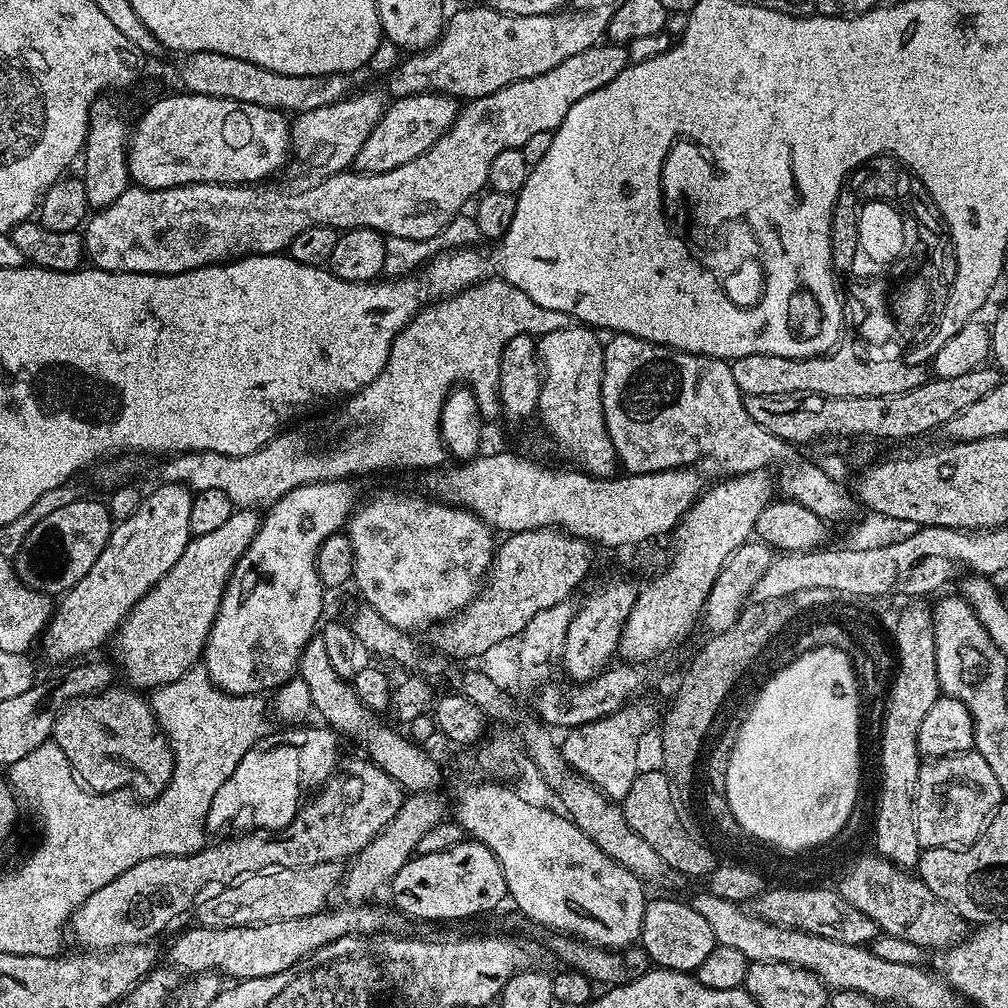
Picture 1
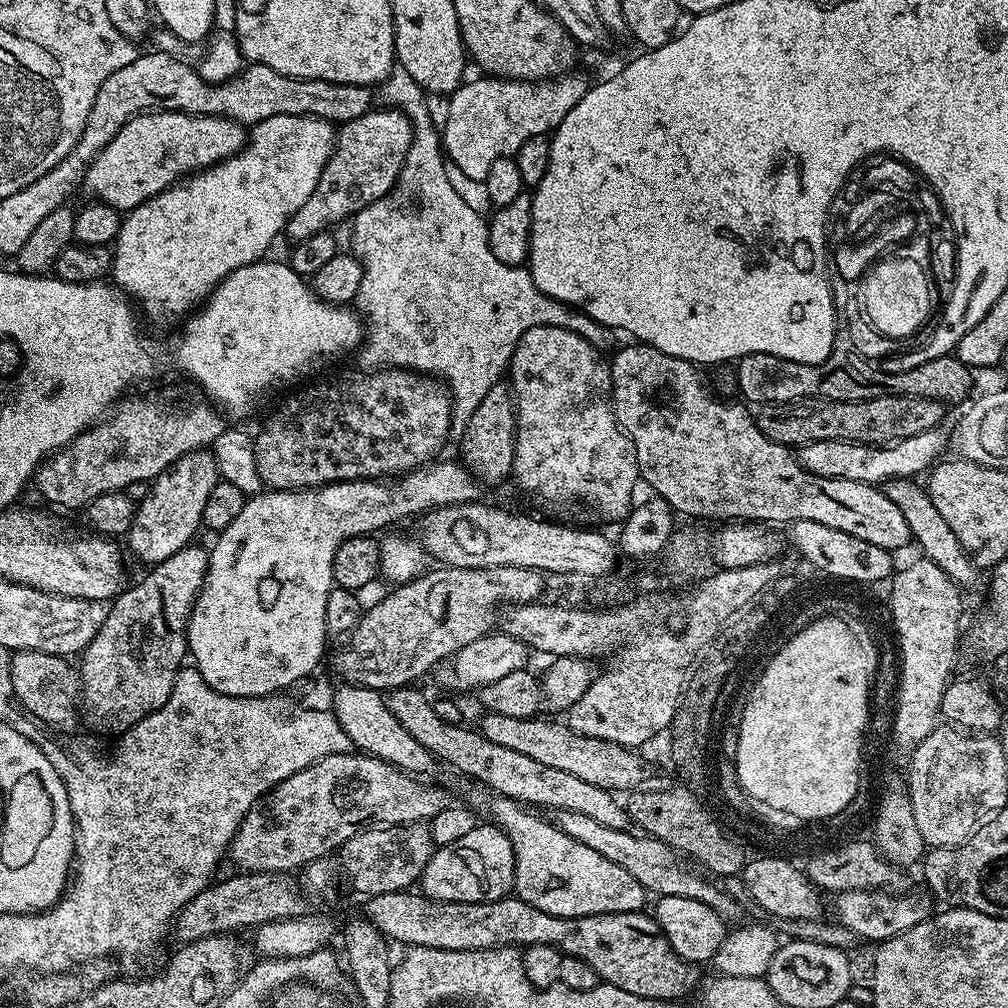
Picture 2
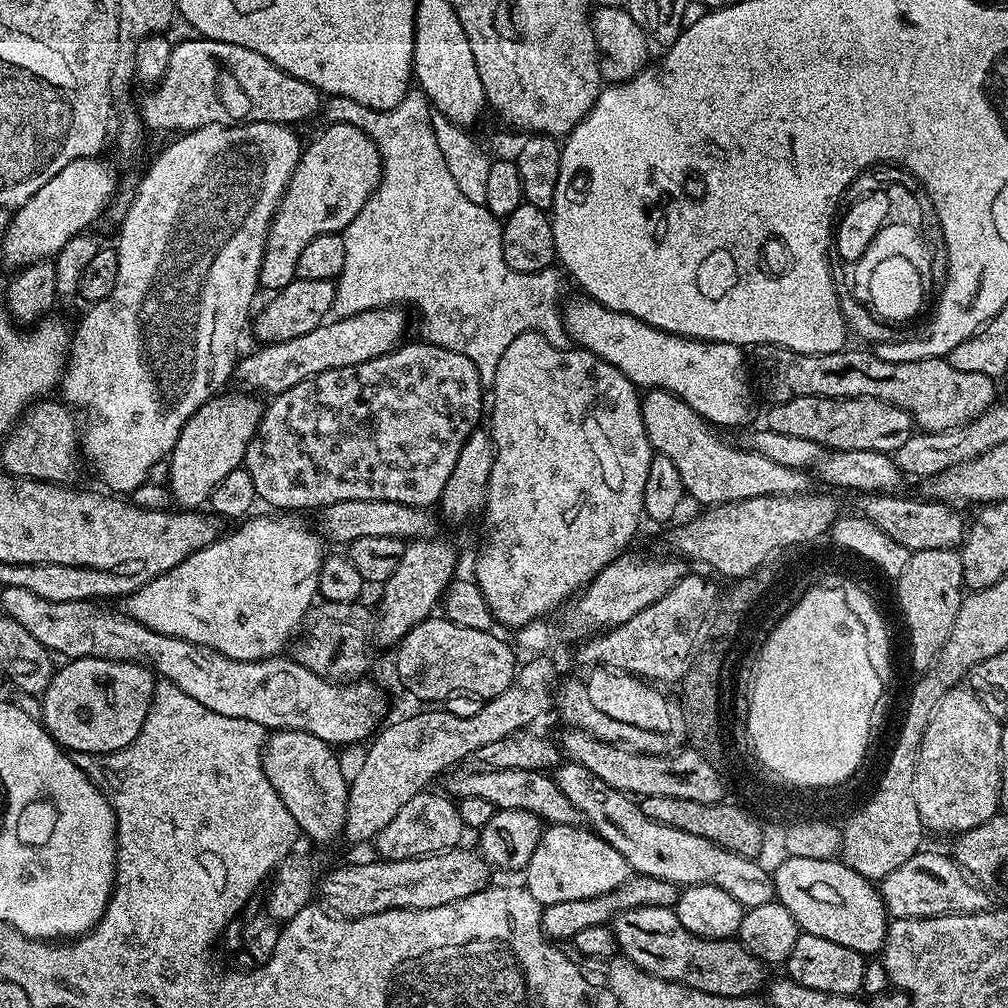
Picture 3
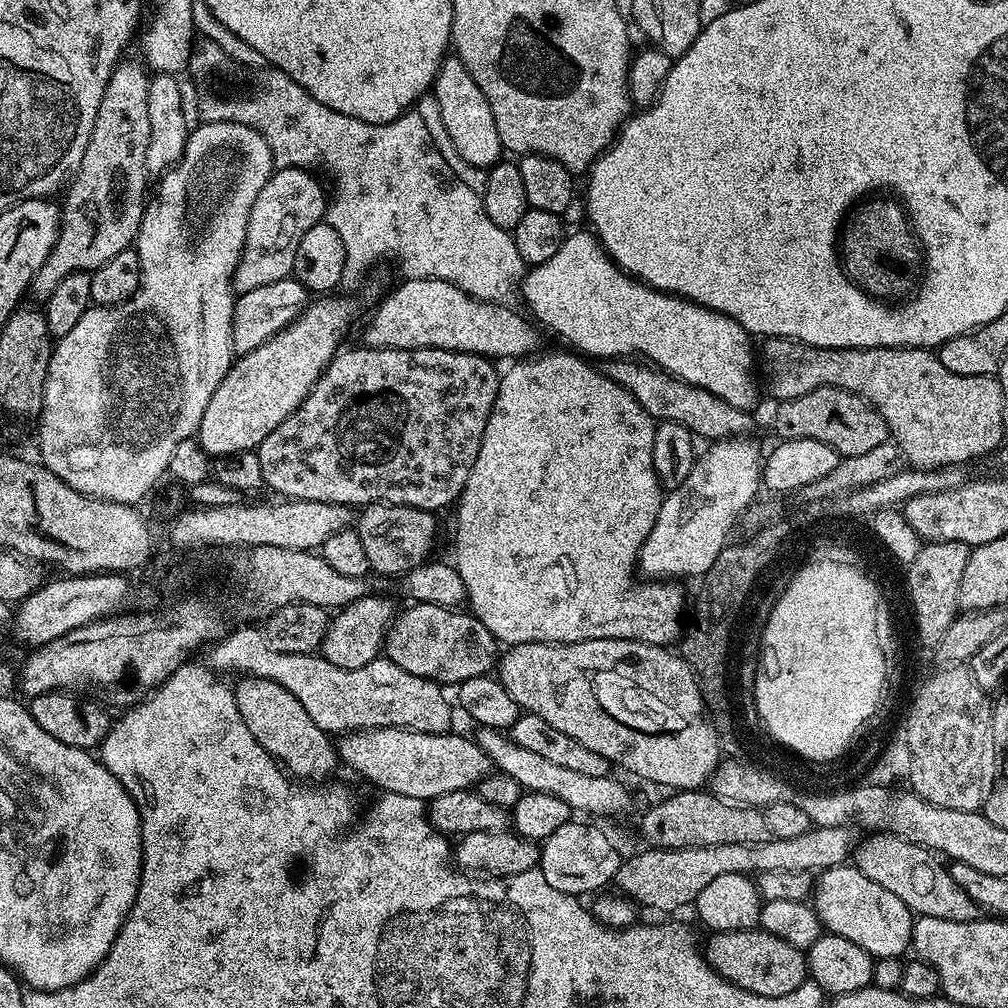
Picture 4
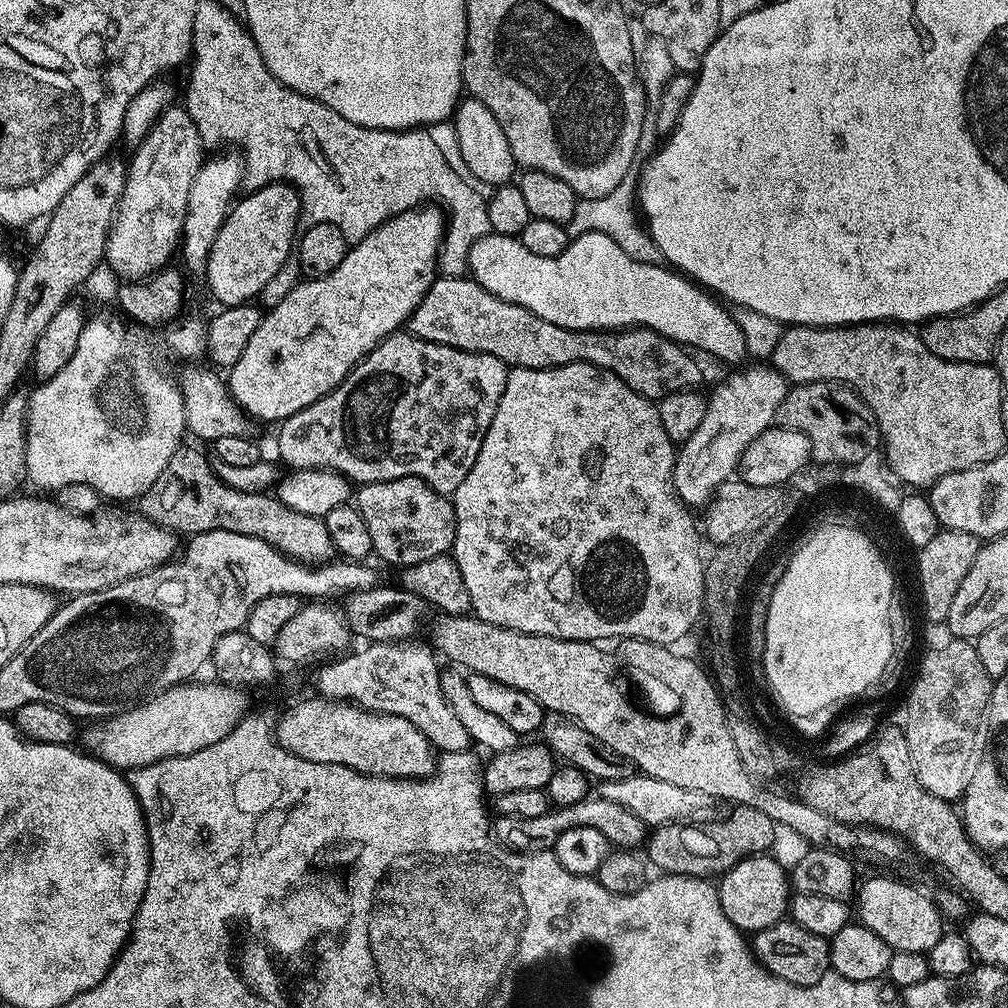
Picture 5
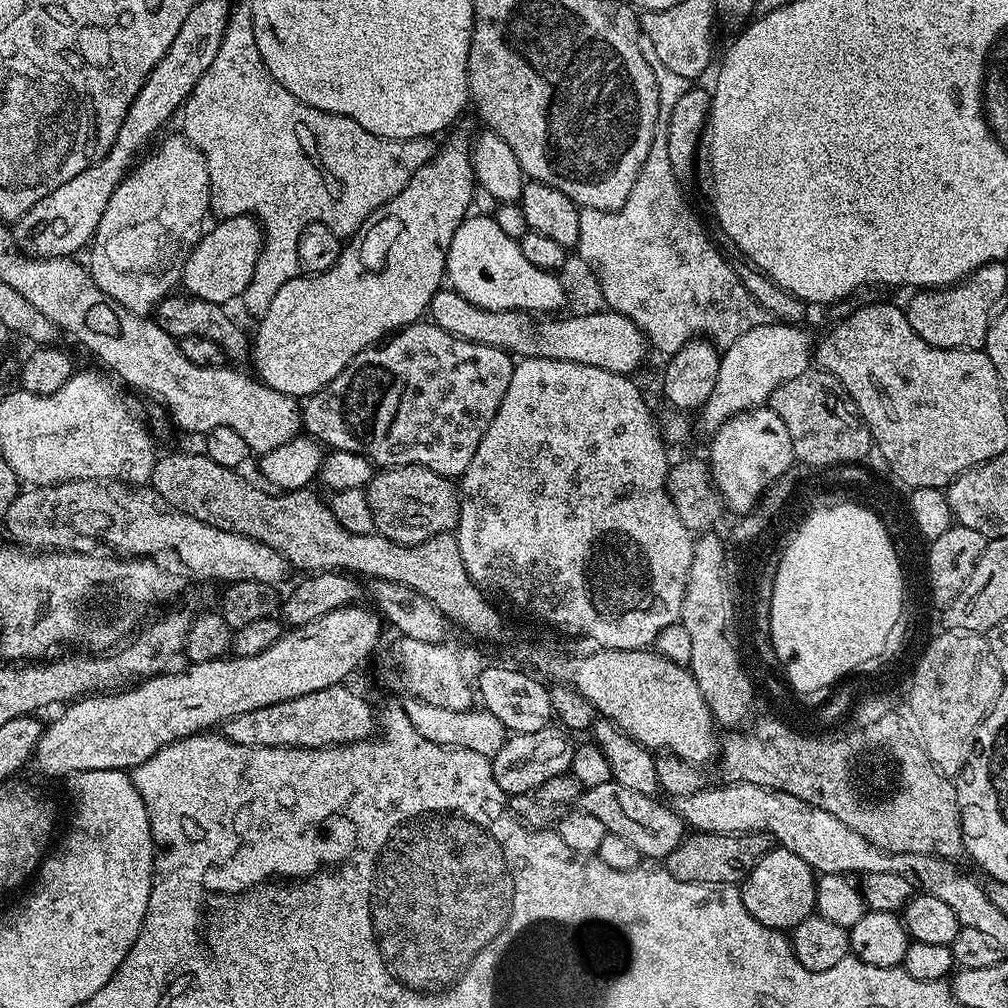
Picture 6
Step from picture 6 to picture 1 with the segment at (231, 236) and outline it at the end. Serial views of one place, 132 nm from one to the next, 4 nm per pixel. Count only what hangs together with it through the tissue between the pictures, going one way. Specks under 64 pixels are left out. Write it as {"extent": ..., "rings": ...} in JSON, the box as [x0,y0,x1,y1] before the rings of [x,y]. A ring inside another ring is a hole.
{"extent":[355,92,457,174],"rings":[[[441,92],[395,97],[385,107],[378,126],[370,130],[370,138],[366,138],[362,150],[358,150],[355,171],[382,174],[386,170],[406,166],[406,162],[426,154],[426,150],[430,150],[430,146],[448,132],[448,127],[456,121],[457,111],[457,101]]]}

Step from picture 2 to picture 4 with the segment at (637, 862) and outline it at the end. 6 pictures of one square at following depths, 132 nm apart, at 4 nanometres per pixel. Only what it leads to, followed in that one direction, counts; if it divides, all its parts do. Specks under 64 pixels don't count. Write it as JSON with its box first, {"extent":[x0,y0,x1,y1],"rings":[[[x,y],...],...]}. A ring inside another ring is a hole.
{"extent":[338,728,493,802],"rings":[[[365,728],[362,732],[346,732],[339,737],[338,740],[338,756],[341,761],[344,760],[361,776],[364,780],[369,780],[374,787],[380,788],[381,793],[391,794],[394,796],[405,796],[408,800],[422,800],[431,802],[437,800],[442,794],[454,794],[454,790],[462,790],[467,788],[469,790],[475,789],[481,780],[487,779],[493,771],[493,765],[488,757],[476,744],[475,739],[464,736],[452,736],[453,734],[445,734],[442,732],[415,732],[409,728]]]}

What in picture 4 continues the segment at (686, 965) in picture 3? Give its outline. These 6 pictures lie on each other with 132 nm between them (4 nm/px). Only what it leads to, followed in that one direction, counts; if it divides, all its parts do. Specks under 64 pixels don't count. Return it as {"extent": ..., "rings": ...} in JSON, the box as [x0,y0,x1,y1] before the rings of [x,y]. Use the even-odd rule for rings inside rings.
{"extent":[702,930,808,998],"rings":[[[763,930],[743,932],[713,932],[707,937],[708,945],[703,945],[702,955],[712,969],[747,992],[778,998],[798,990],[808,979],[808,957],[805,949],[790,946],[782,938]]]}

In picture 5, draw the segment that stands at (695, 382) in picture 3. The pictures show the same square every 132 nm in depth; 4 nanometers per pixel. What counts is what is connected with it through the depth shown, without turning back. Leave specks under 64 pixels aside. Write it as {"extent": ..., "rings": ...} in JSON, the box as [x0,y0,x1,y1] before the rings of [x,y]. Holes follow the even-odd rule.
{"extent":[468,232,748,365],"rings":[[[587,232],[569,239],[566,250],[554,258],[538,258],[538,254],[530,254],[530,250],[526,250],[526,246],[522,246],[515,236],[489,234],[478,238],[470,246],[468,272],[471,279],[477,280],[490,294],[506,302],[514,302],[530,310],[530,314],[538,314],[538,318],[554,322],[554,326],[566,326],[566,330],[614,332],[621,328],[646,327],[685,349],[697,353],[709,352],[724,364],[739,365],[739,360],[748,356],[746,338],[735,315],[731,311],[728,313],[729,309],[718,302],[715,295],[663,263],[630,258],[630,254],[626,254],[626,250],[622,250],[614,238],[601,232]]]}

